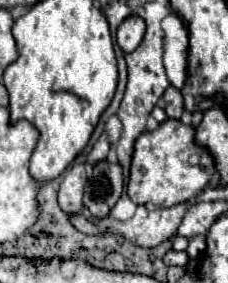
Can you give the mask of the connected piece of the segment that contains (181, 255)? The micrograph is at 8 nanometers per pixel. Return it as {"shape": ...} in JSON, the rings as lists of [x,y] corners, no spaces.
{"shape":[[[169,251],[165,257],[163,257],[163,261],[171,267],[171,265],[179,265],[179,267],[185,267],[187,265],[187,261],[189,261],[189,257],[187,257],[187,251]]]}

